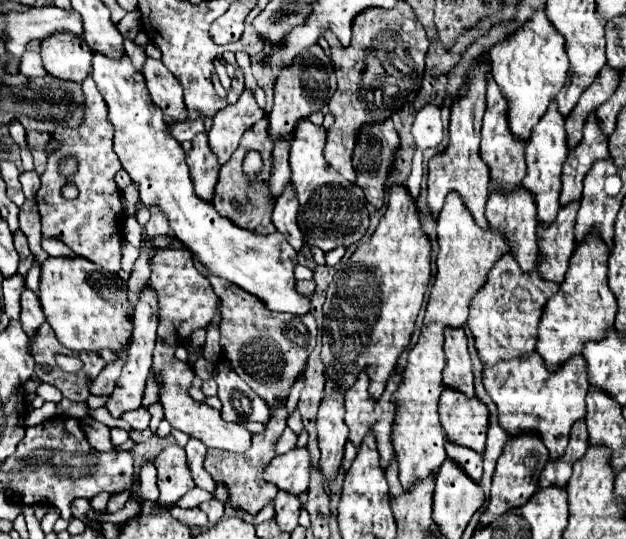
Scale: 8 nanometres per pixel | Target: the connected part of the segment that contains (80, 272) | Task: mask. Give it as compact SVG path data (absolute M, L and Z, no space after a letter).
M49 256L41 264L39 298L45 318L55 330L59 342L75 352L99 352L103 348L115 352L131 338L133 322L129 318L125 282L91 260L83 260L81 256Z

